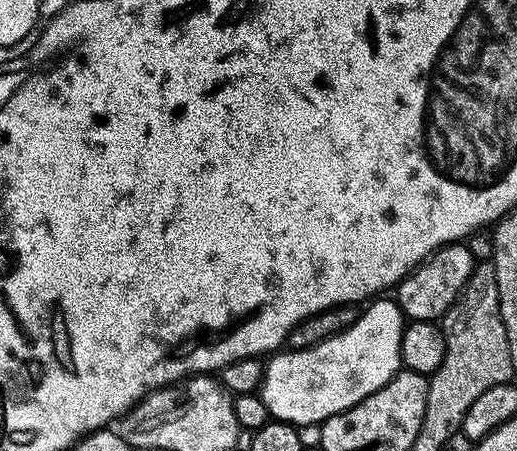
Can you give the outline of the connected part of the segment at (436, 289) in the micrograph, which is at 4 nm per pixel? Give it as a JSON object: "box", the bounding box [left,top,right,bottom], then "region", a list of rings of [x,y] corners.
{"box":[394,242,476,322],"region":[[[450,242],[440,250],[435,250],[424,262],[410,270],[394,291],[394,301],[398,302],[404,319],[412,322],[435,322],[442,319],[448,308],[459,299],[459,293],[467,287],[476,265],[474,256],[463,242]]]}

